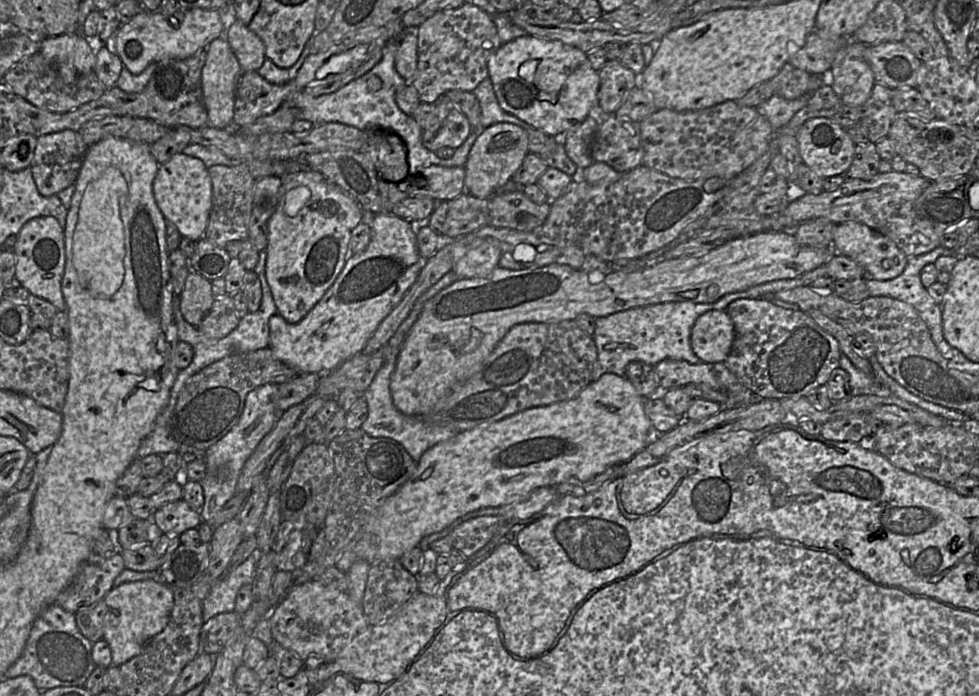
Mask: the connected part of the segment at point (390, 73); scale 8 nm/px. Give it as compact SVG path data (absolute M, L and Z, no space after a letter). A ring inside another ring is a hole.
M397 38L389 41L383 47L381 60L370 71L352 80L336 92L314 97L307 94L304 90L295 91L288 96L284 106L296 107L299 110L299 119L308 120L314 125L337 122L359 130L383 130L393 132L402 139L407 150L408 163L412 166L464 166L472 146L481 134L471 129L467 139L461 146L455 149L453 156L448 159L441 159L437 157L434 152L424 147L422 143L422 128L416 123L412 116L402 112L395 101L397 89L410 83L404 80L395 69L397 46ZM373 76L380 78L382 81L382 87L378 91L370 91L368 89L368 80Z

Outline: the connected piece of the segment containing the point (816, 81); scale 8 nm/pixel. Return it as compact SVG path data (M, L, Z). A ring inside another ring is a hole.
M786 62L769 82L774 94L791 100L805 93L813 93L822 86L820 75L822 74L810 74Z

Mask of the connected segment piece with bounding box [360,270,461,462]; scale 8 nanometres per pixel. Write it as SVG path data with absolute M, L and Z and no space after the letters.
M453 270L443 275L434 285L432 285L427 291L425 291L415 302L412 310L407 318L400 324L395 334L387 342L386 359L383 366L376 373L373 381L369 387L362 393L368 406L368 415L365 422L360 427L368 435L372 437L385 437L390 438L400 443L409 455L418 462L425 451L433 447L434 445L446 441L454 437L457 433L455 430L434 424L424 422L421 417L408 416L400 412L394 405L392 395L390 392L390 382L392 374L396 367L397 356L403 341L411 329L412 325L418 319L424 304L434 297L442 289L448 287L459 278Z

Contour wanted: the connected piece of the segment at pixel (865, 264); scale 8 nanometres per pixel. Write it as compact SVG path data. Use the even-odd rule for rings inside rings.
M846 221L835 226L832 246L836 254L852 259L864 269L867 276L875 280L891 280L899 276L909 258L888 237L865 224L854 221Z

